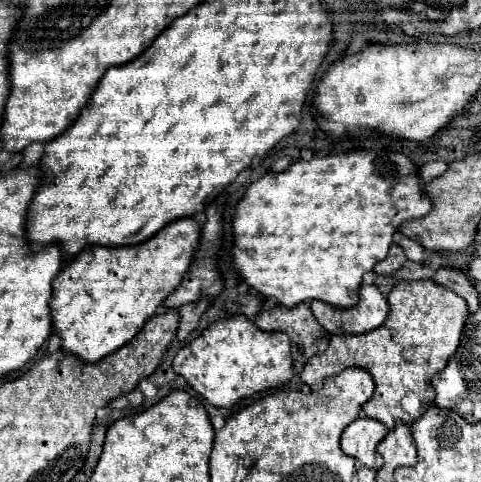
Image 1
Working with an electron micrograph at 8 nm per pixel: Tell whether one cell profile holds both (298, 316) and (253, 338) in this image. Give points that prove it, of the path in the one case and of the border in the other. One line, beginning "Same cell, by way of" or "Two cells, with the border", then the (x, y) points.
Two cells, with the border (253, 319), (255, 325), (259, 329), (262, 329), (263, 331), (280, 331), (281, 333), (286, 333), (290, 337), (292, 358), (294, 359), (294, 361)

